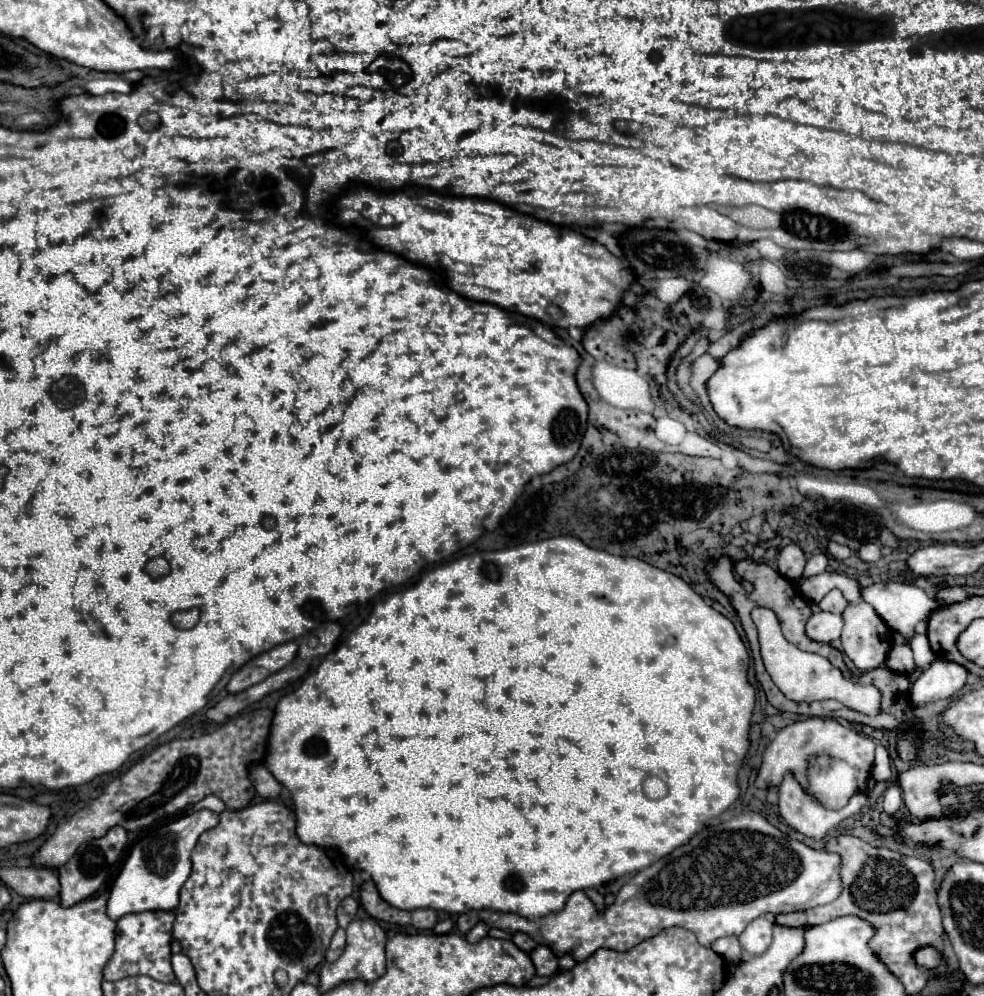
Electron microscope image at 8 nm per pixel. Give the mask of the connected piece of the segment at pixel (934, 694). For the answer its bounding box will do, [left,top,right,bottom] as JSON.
[910,660,968,706]

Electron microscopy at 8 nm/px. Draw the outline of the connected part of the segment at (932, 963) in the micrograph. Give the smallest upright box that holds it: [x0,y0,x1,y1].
[916,948,942,968]

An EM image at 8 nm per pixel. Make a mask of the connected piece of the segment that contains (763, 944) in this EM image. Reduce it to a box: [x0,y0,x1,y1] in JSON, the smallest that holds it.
[738,916,774,956]

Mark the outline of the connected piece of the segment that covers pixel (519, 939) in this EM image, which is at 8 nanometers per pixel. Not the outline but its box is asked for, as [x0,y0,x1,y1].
[514,932,536,952]

